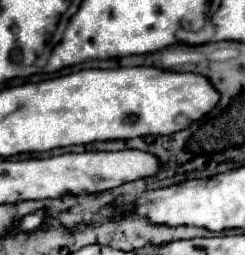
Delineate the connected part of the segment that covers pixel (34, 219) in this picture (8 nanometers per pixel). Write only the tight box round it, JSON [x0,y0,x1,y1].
[17,212,45,232]

